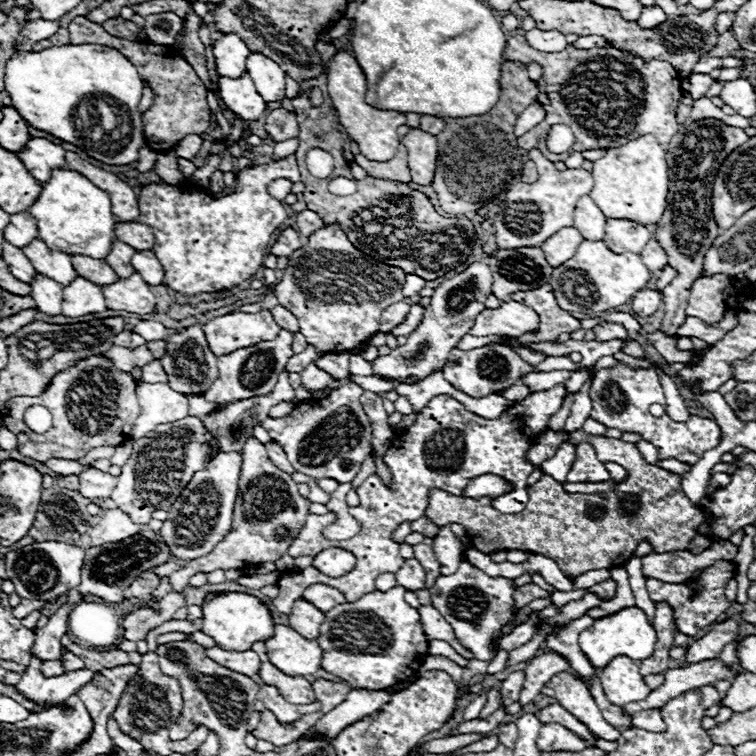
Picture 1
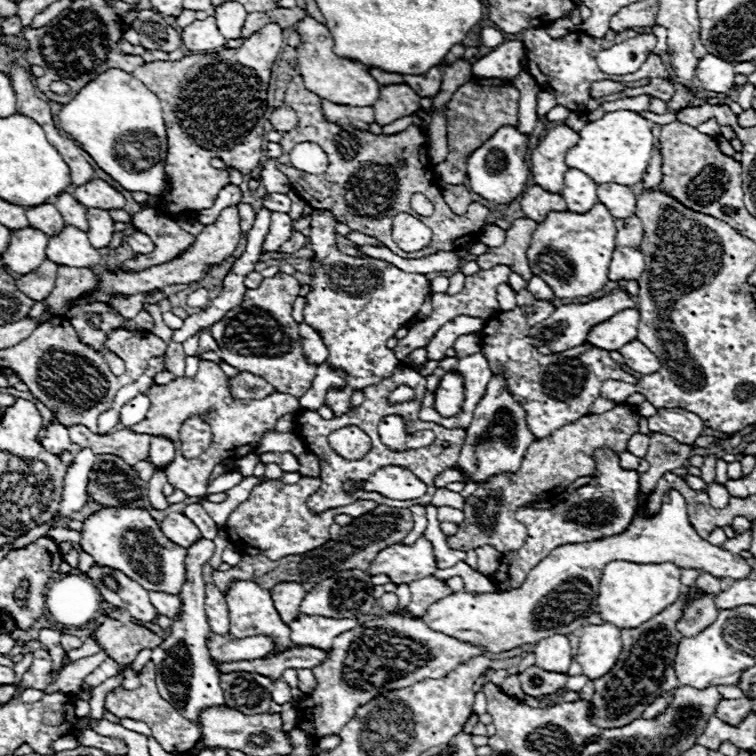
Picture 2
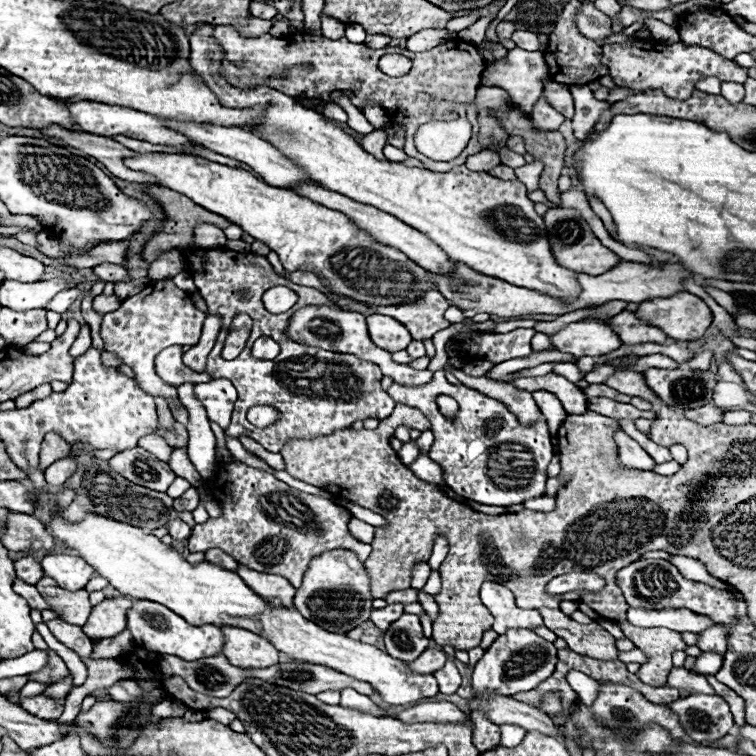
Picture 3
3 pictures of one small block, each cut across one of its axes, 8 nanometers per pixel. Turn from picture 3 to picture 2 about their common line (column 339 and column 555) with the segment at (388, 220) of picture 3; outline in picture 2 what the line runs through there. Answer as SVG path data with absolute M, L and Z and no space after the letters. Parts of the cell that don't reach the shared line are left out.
M536 184L528 186L524 190L524 194L520 196L520 206L522 206L522 212L536 222L542 222L548 212L566 210L566 202L560 194L544 192L544 188L540 188Z

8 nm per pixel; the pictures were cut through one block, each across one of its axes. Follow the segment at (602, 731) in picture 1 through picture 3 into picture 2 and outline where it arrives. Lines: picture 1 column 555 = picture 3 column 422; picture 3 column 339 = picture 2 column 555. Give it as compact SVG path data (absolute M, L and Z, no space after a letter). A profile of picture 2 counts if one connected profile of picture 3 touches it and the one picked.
M554 634L538 640L534 654L536 666L548 672L568 672L568 666L572 662L570 642L564 634Z

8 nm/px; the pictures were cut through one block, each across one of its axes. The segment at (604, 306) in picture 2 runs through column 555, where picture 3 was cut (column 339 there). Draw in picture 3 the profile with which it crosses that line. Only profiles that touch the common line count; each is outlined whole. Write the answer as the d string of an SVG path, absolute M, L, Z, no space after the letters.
M308 306L298 310L288 324L288 336L296 342L308 344L308 346L316 346L322 350L330 350L330 352L340 352L340 354L354 354L362 360L374 362L382 368L382 374L390 376L394 382L402 384L402 386L424 386L428 384L428 380L432 380L432 372L430 370L414 370L410 368L410 376L408 376L408 368L404 364L396 364L390 358L390 352L386 352L384 348L376 346L370 336L368 336L368 326L366 326L366 316L360 312L348 312L348 310L334 310L328 306Z

